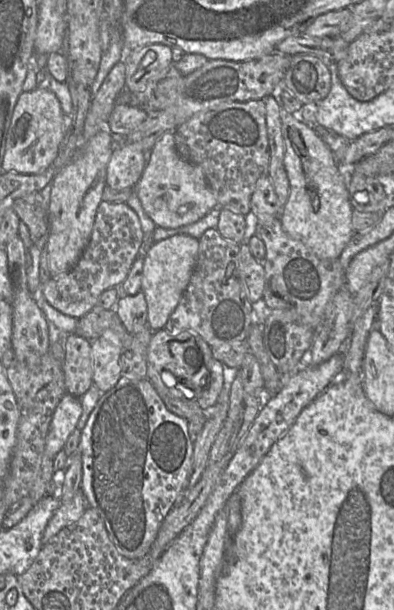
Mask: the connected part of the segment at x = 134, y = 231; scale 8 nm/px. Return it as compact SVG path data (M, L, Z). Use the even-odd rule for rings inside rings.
M103 200L97 209L88 245L76 265L68 272L51 277L42 286L43 298L61 313L80 318L96 305L102 292L122 284L140 253L145 234L136 212L126 203Z

